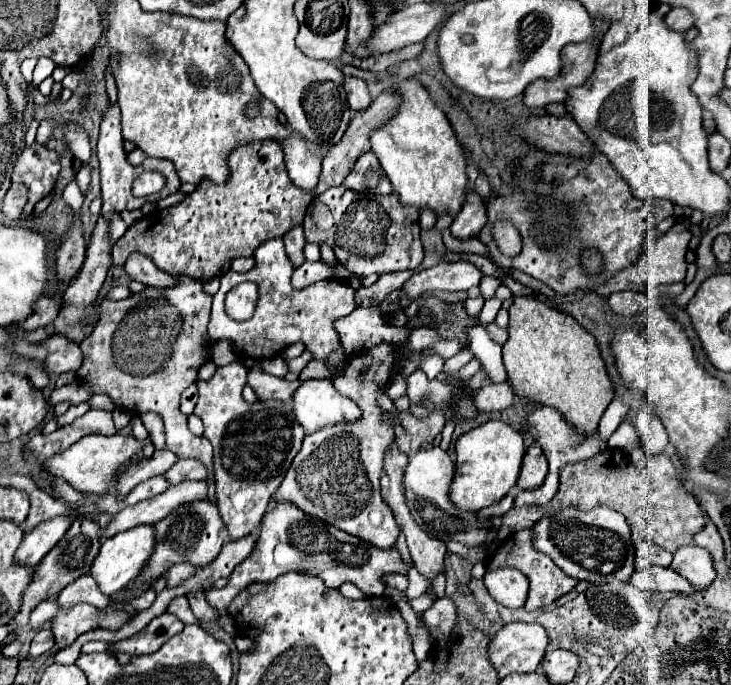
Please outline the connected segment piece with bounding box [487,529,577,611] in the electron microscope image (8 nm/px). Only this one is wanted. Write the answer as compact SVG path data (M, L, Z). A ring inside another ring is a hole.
M529 529L517 531L513 537L509 537L503 543L501 549L497 549L493 555L489 555L487 569L499 569L499 567L515 567L529 579L529 595L527 595L527 603L525 603L527 611L533 611L533 609L539 609L543 605L549 605L551 601L555 601L557 597L569 593L577 585L577 581L571 579L569 575L565 575L551 559L547 559L547 555L541 555L541 553L537 553L533 549L531 531Z

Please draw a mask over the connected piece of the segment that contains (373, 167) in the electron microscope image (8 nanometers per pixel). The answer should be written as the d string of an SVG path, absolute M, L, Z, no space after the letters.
M367 151L357 159L353 171L345 177L345 187L363 193L375 193L375 195L387 195L393 191L391 181L381 171L381 165L373 151Z

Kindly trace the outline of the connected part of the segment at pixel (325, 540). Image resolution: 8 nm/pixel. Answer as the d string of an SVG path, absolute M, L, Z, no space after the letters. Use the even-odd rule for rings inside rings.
M279 503L271 511L267 511L267 515L263 517L263 527L261 527L261 535L259 535L255 551L241 565L237 565L233 569L233 573L229 577L229 583L223 589L213 589L213 587L205 589L205 597L207 597L207 603L213 605L219 611L221 617L229 617L227 609L229 609L231 601L247 585L251 585L255 581L265 581L265 583L273 581L281 573L287 573L287 571L305 571L305 573L317 575L327 583L327 587L335 587L335 589L339 585L351 581L365 595L381 597L383 589L385 589L383 577L389 575L389 573L407 573L411 567L413 567L413 563L405 563L395 547L391 547L391 549L373 547L371 543L367 543L367 541L363 541L359 537L343 533L337 527L331 527L331 525L327 525L327 523L323 523L319 519L313 519L313 517L305 515L301 509L297 509L291 503ZM277 543L291 545L303 557L303 561L283 565L283 567L275 565L273 549L275 549Z

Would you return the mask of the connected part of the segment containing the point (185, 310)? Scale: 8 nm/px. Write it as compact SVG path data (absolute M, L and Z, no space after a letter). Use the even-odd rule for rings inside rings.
M177 275L171 287L145 287L141 293L133 293L125 301L103 301L101 317L93 327L91 335L87 335L79 347L83 351L83 365L77 371L77 379L85 383L93 393L109 395L117 409L129 411L133 415L143 415L147 411L157 413L165 423L165 441L167 449L177 451L181 459L197 457L209 469L207 481L211 483L211 501L215 501L215 479L213 479L213 451L211 443L205 437L197 437L187 427L187 415L179 411L181 393L197 381L197 371L205 363L205 339L207 339L207 323L211 311L211 295L203 291L203 283L189 277Z

